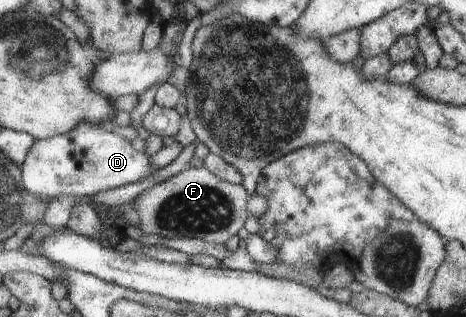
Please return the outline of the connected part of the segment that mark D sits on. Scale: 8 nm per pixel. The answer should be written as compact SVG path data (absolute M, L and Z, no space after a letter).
M85 121L63 135L35 140L21 167L25 191L40 200L56 198L63 194L78 199L94 196L110 189L134 184L158 171L152 165L151 157L136 151L131 141L112 133L109 126L92 126Z

